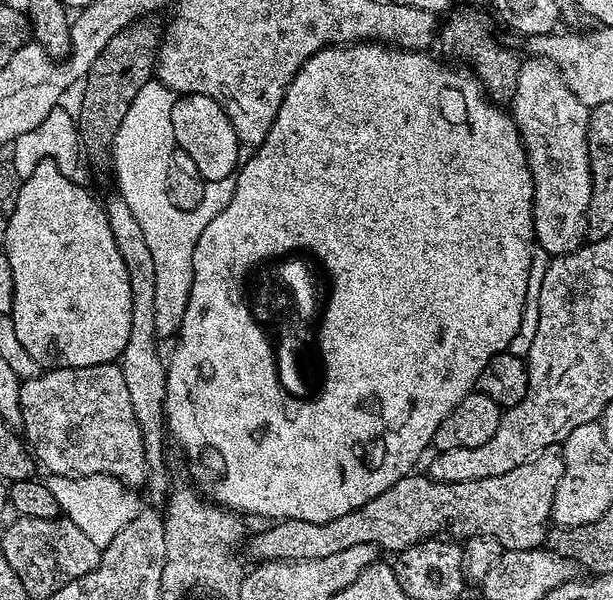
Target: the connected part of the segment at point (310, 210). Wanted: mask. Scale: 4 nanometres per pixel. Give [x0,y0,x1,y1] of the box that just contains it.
[165,41,534,523]

